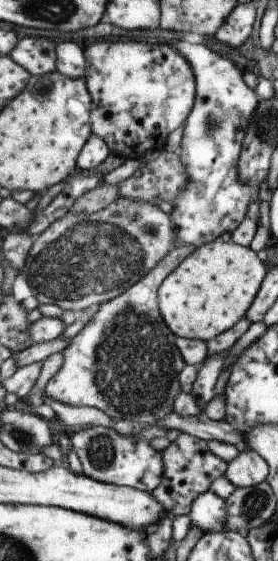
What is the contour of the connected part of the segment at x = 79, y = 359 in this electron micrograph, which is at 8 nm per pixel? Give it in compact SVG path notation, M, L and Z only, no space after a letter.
M178 247L166 253L142 279L117 297L96 305L94 315L84 323L84 327L68 341L62 349L62 365L48 379L43 393L48 397L62 401L66 405L94 407L104 411L112 420L137 423L154 423L168 415L174 403L174 397L181 393L179 373L184 367L183 360L176 348L177 336L162 321L157 305L157 290L164 277L188 255L194 247Z

